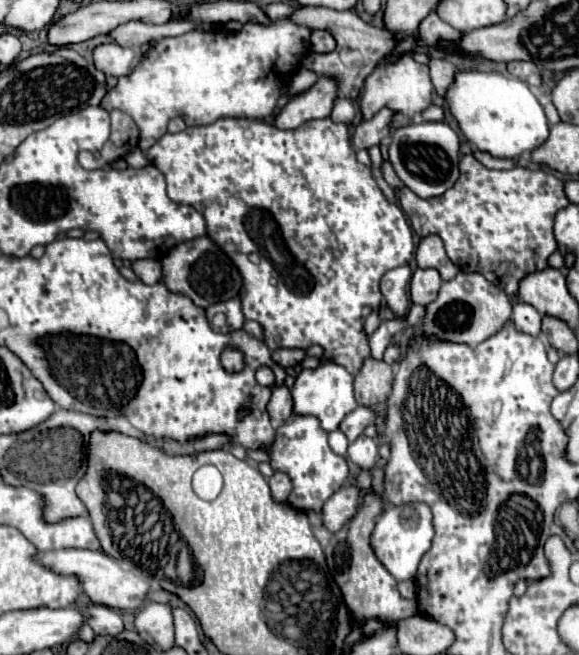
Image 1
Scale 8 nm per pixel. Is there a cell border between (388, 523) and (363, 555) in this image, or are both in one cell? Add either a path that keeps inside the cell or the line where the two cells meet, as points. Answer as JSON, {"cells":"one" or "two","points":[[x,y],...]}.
{"cells":"two","points":[[386,506],[382,515],[376,521],[374,532],[370,537],[370,545],[374,549],[375,556],[378,557],[379,562],[398,581]]}

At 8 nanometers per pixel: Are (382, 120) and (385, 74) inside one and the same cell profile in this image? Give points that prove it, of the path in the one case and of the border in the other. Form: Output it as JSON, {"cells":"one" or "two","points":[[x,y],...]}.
{"cells":"two","points":[[362,119],[372,118],[379,110],[390,108],[396,112],[392,121],[393,130]]}

